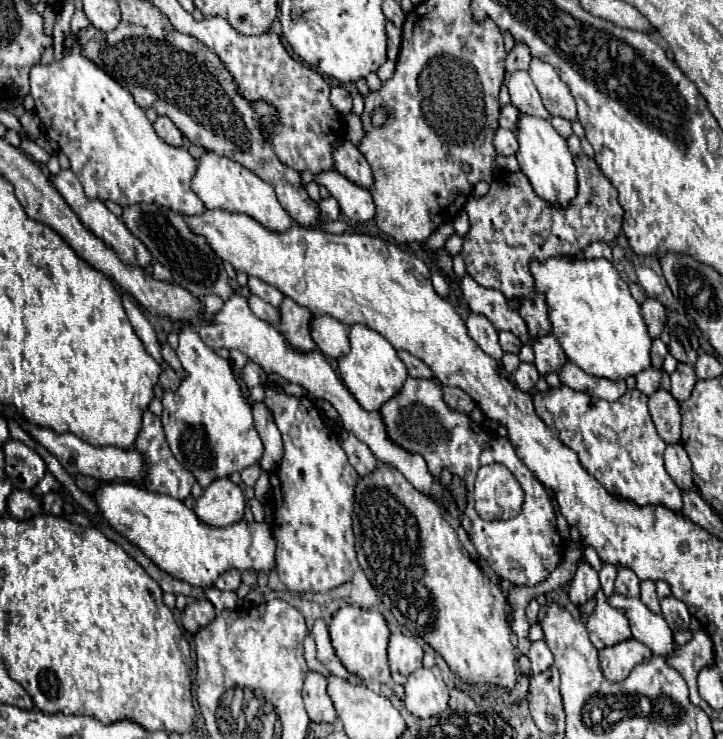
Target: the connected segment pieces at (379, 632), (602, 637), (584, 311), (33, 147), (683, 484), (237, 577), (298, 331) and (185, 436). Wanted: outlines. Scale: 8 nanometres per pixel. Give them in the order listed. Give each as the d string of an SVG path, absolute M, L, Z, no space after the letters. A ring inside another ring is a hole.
M347 604L339 608L337 614L333 616L333 622L329 624L329 634L339 660L351 674L361 676L365 682L377 682L377 684L387 684L391 680L387 664L389 628L381 612Z
M601 588L597 592L596 600L595 610L587 620L587 630L589 630L591 644L597 650L601 650L601 648L607 648L607 646L615 646L623 640L629 640L631 630L629 630L629 622L623 616L623 612L611 608L607 604Z
M549 258L547 262L531 264L531 272L535 276L535 290L545 292L547 306L549 306L549 318L553 324L553 334L561 342L561 348L565 350L567 358L583 368L583 372L591 376L603 376L609 380L623 380L627 376L635 376L641 370L651 368L651 336L647 332L647 326L641 318L639 304L633 300L627 284L619 278L615 266L607 262L605 258L587 260L587 258Z
M23 140L23 142L21 142L21 148L23 148L35 162L39 162L39 164L47 164L49 154L47 154L41 146L37 146L33 140Z
M669 444L665 450L665 470L675 480L675 484L683 490L693 486L691 476L691 460L681 444Z
M229 570L223 576L219 576L219 580L215 582L215 588L235 592L239 588L239 584L241 584L241 574L237 570Z
M285 298L279 310L281 310L279 332L285 336L285 340L301 352L315 350L315 342L311 340L311 320L315 318L315 312L295 304L295 300L291 298Z
M179 324L179 346L175 352L185 376L177 390L163 392L161 422L175 460L207 488L217 478L227 478L233 472L257 464L263 454L263 444L253 426L251 406L241 392L229 360L205 346L191 324Z

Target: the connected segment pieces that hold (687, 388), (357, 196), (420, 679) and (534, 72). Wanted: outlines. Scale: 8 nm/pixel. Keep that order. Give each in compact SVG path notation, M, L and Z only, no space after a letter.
M677 364L675 372L671 374L671 396L677 402L685 402L691 396L695 382L697 382L697 376L695 376L693 366Z
M327 170L327 172L319 172L319 174L303 172L301 180L303 180L303 184L317 182L317 184L325 186L331 192L331 196L339 202L341 212L347 218L351 218L353 222L367 222L375 216L375 204L373 204L369 190L353 184L349 178L345 178L337 170Z
M419 668L405 682L405 706L419 718L437 716L447 708L449 688L429 668Z
M539 58L531 60L529 66L529 76L533 84L537 86L545 108L551 112L551 116L561 116L569 122L577 120L577 110L575 110L575 98L571 96L569 86L559 78L555 68Z

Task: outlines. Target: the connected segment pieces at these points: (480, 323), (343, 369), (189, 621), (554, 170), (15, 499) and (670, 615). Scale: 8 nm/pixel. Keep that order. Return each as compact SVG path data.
M471 312L467 316L467 330L469 330L469 336L481 346L483 352L493 356L495 360L501 360L503 350L501 350L499 340L497 340L497 330L483 314Z
M353 324L349 330L349 340L351 340L351 352L343 358L339 358L339 372L349 388L349 392L355 396L355 400L365 408L365 410L379 410L399 388L403 388L407 380L407 368L399 360L395 348L373 328L367 328L363 324Z
M201 598L201 600L195 600L193 604L189 604L185 610L183 610L183 616L181 616L181 624L187 632L195 634L199 628L205 628L211 620L215 618L215 608L209 600Z
M519 114L519 124L515 138L519 142L517 150L517 162L521 172L529 178L533 190L545 198L549 204L555 206L567 206L569 200L575 196L577 182L575 182L575 166L573 166L573 154L567 148L567 142L563 136L555 132L549 120Z
M13 490L7 500L7 512L17 520L27 520L27 518L41 512L41 502L31 492Z
M667 596L667 598L661 600L661 608L663 608L663 618L667 620L667 624L673 632L689 628L691 616L687 612L687 606L681 600L677 600L673 596Z

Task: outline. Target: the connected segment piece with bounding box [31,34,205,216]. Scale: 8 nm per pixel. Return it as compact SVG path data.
M65 36L65 54L61 60L53 60L47 66L35 64L31 68L31 96L35 100L35 114L45 126L45 136L53 140L61 152L67 154L71 160L71 172L83 184L87 198L111 200L119 206L139 202L159 204L183 216L201 214L205 210L203 202L189 188L189 180L197 168L193 156L187 152L187 148L169 146L155 134L153 124L145 116L145 110L135 104L133 96L121 84L117 84L95 62L83 56L81 44L75 36Z

